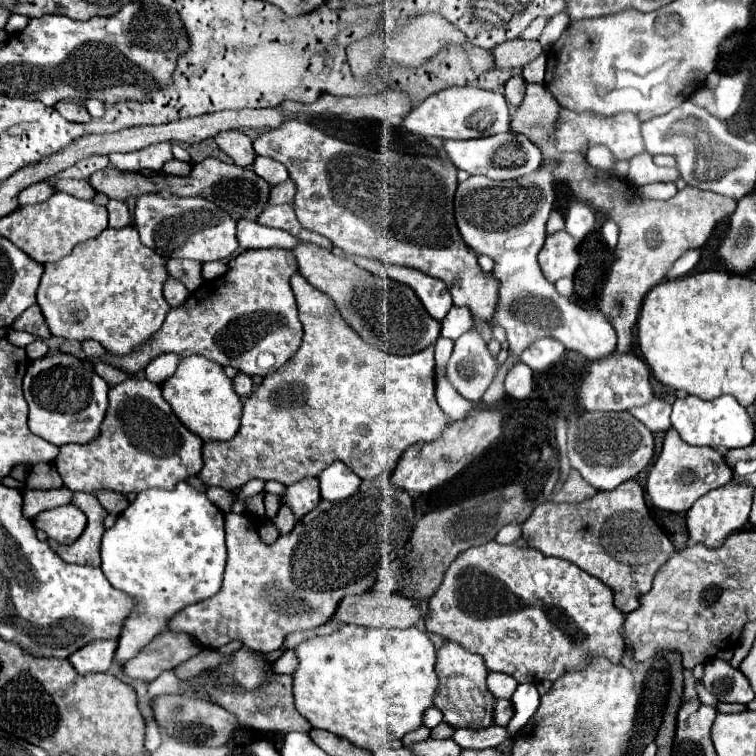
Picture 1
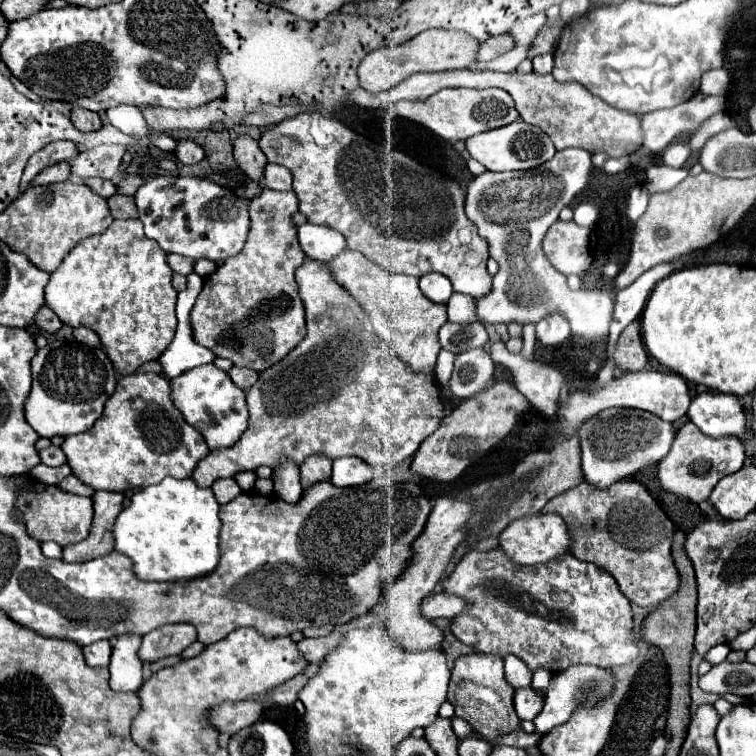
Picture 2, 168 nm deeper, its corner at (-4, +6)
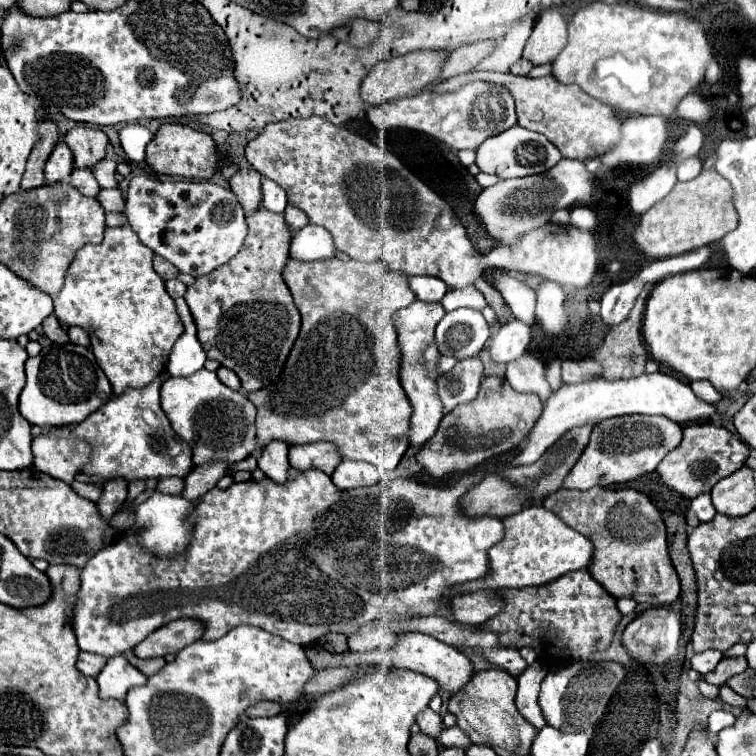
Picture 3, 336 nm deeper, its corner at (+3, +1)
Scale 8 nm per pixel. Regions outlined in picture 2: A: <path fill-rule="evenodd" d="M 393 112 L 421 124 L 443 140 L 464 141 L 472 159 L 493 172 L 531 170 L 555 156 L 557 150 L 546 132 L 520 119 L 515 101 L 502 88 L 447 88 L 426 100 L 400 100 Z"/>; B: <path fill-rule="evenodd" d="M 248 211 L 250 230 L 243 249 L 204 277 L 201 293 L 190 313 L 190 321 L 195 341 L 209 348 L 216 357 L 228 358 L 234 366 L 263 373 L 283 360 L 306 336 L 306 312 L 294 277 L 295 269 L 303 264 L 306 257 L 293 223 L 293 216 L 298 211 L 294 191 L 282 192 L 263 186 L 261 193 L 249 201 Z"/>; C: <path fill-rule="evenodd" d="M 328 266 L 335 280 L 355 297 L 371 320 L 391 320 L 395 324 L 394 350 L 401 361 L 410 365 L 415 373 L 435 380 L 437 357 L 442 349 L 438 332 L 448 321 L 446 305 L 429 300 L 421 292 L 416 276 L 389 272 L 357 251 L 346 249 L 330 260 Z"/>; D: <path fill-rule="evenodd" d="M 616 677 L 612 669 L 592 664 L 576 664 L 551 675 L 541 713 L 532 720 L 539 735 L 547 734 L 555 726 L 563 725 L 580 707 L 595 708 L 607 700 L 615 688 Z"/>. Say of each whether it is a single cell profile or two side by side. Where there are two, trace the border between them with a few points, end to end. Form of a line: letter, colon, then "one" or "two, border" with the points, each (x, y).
A: two, border (519, 119), (500, 127), (477, 133), (464, 141)
B: one
C: one
D: one

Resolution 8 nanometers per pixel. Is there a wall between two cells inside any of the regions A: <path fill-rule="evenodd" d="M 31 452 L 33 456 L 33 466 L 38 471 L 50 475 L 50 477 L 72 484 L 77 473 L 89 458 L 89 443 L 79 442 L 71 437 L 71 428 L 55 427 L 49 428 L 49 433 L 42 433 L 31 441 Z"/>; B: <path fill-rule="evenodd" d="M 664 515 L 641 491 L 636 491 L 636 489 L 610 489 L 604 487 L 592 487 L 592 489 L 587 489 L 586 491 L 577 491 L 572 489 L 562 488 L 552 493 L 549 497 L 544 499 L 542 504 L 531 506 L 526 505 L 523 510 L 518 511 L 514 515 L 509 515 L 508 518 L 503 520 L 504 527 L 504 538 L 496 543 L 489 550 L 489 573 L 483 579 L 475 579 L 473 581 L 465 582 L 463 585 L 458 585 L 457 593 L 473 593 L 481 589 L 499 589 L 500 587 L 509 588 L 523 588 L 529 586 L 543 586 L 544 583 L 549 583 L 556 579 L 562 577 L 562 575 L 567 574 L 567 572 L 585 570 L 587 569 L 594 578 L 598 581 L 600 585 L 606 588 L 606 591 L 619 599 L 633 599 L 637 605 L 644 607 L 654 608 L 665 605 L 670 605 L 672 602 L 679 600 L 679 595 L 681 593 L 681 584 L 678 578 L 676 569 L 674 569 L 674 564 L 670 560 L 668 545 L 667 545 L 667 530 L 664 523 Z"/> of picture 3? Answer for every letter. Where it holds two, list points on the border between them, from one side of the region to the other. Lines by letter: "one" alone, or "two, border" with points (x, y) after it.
A: one
B: two, border (541, 504), (590, 541), (592, 551), (590, 563), (586, 568)

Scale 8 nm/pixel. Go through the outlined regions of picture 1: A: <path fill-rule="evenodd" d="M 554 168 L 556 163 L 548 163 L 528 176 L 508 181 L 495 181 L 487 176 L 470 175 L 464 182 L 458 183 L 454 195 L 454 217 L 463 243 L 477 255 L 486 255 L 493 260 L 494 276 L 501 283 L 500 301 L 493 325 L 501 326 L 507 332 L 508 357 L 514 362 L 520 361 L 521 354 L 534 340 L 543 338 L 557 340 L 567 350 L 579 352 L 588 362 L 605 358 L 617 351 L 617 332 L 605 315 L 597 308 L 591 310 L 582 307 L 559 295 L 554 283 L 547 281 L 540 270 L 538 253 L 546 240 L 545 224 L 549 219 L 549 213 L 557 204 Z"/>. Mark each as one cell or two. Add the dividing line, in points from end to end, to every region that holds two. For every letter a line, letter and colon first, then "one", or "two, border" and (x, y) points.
A: one

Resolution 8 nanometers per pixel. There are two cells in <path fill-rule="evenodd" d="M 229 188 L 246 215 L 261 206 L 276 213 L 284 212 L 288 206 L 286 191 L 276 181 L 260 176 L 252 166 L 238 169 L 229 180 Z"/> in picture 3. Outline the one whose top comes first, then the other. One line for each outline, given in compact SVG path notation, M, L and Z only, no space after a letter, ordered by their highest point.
M251 166L246 169L238 169L229 180L229 188L238 198L246 215L261 207L262 179L263 177L260 176L260 173Z
M263 178L261 180L262 201L261 206L276 213L284 212L288 206L287 194L276 181Z

